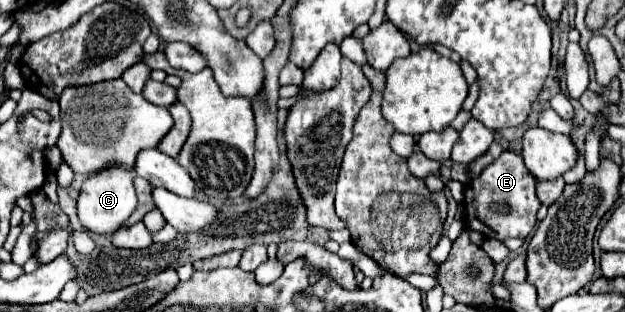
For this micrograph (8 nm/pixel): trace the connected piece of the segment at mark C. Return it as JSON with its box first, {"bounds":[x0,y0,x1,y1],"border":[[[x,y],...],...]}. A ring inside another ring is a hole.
{"bounds":[78,165,136,235],"border":[[[108,165],[106,169],[92,173],[78,197],[78,217],[80,223],[100,235],[112,235],[122,227],[122,223],[132,215],[136,207],[136,191],[134,191],[134,173],[130,169],[124,169],[122,165]]]}

